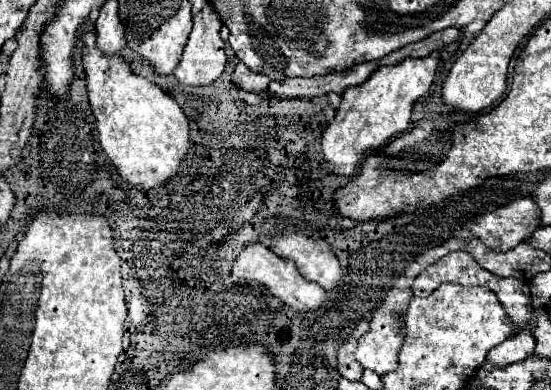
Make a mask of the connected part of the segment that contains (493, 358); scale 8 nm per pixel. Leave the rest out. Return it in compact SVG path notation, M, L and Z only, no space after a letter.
M527 322L525 328L521 328L515 336L511 336L503 344L495 346L487 354L487 362L495 364L495 366L505 366L505 364L513 364L513 362L519 362L519 360L525 360L527 356L531 356L535 350L535 336L531 334L531 330L533 330L533 322Z

